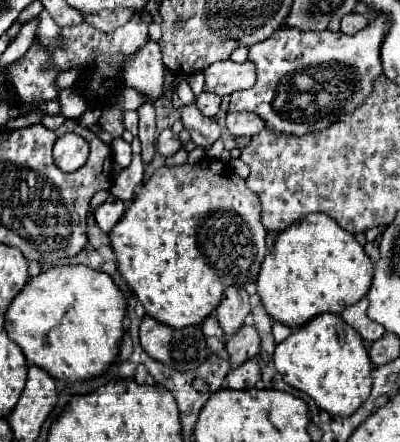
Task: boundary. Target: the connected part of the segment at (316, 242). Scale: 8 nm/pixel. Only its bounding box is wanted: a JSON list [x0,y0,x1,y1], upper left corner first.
[257,214,373,328]

